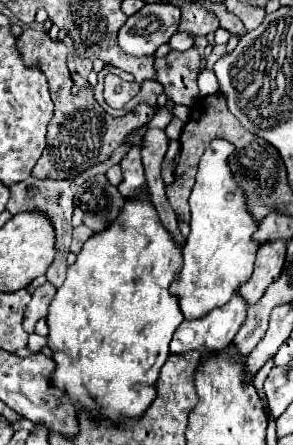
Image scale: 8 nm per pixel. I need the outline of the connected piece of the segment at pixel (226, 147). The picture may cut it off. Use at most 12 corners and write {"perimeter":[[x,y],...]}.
{"perimeter":[[211,141],[191,189],[183,269],[169,287],[187,321],[253,273],[257,225]]}

